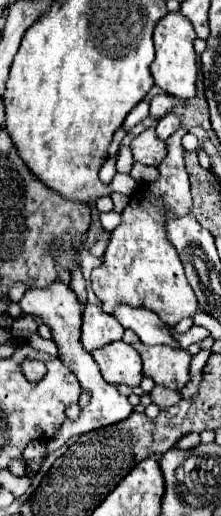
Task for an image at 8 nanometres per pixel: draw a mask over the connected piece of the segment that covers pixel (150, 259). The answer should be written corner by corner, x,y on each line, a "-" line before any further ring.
180,128
166,140
168,156
158,166
158,170
162,170
158,180
144,184
144,188
138,186
130,196
130,202
122,212
122,222
112,232
102,266
92,270
92,290
106,314
114,314
120,304
128,304
132,308
148,308
156,312
164,324
176,326
182,318
192,318
198,310
192,286
184,276
184,266
176,248
166,238
164,226
164,210
179,218
187,214
193,204
184,168
184,148
180,142
184,134
186,130

